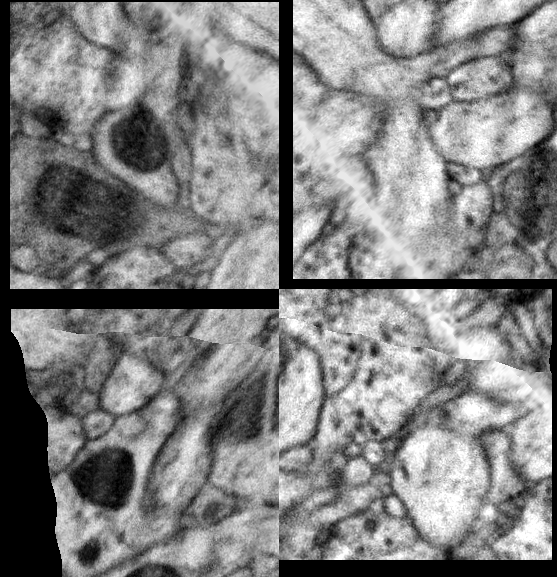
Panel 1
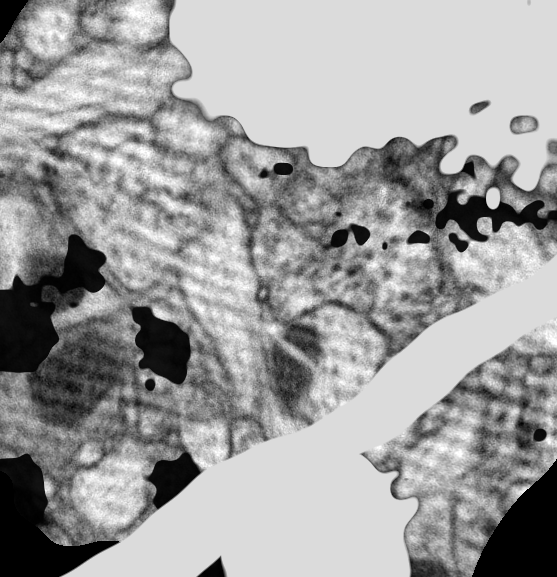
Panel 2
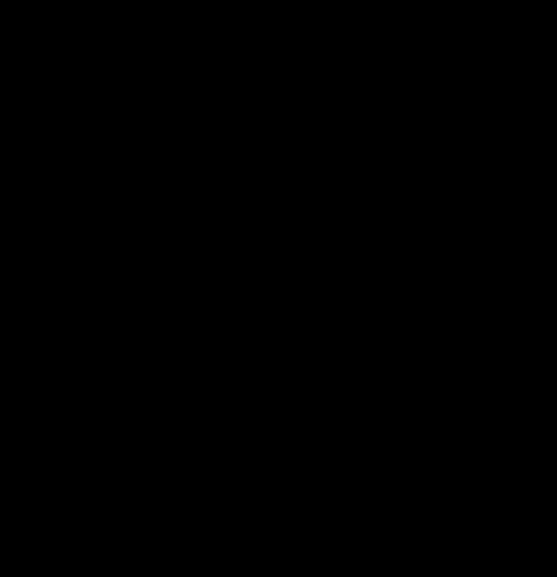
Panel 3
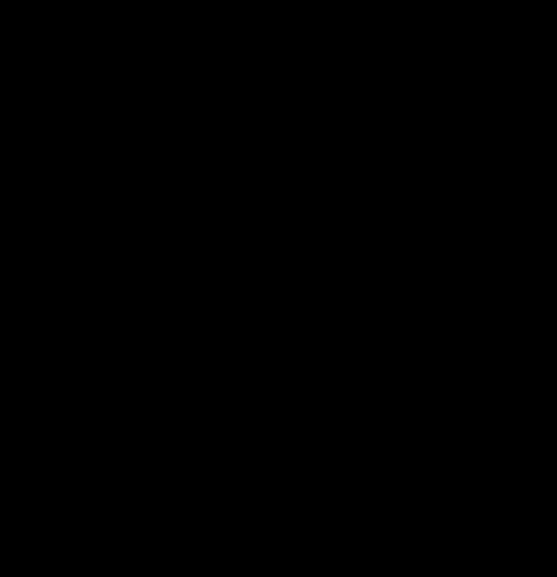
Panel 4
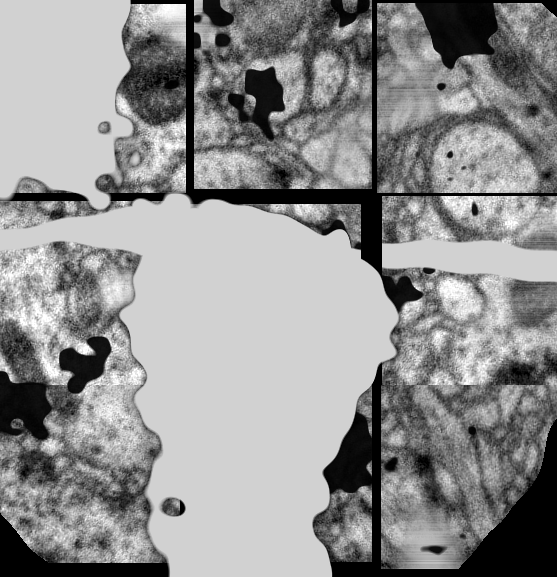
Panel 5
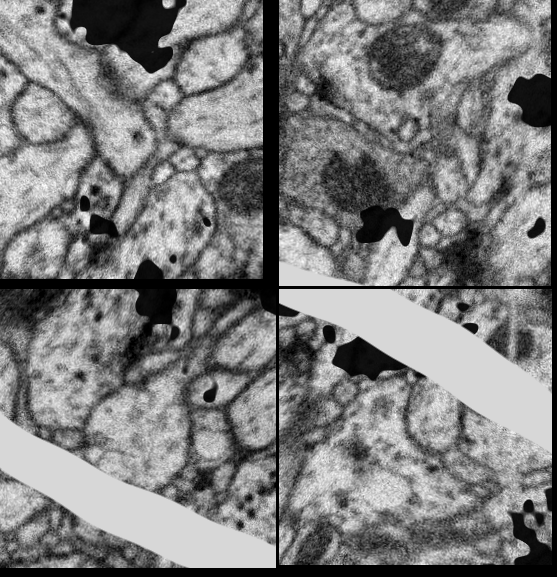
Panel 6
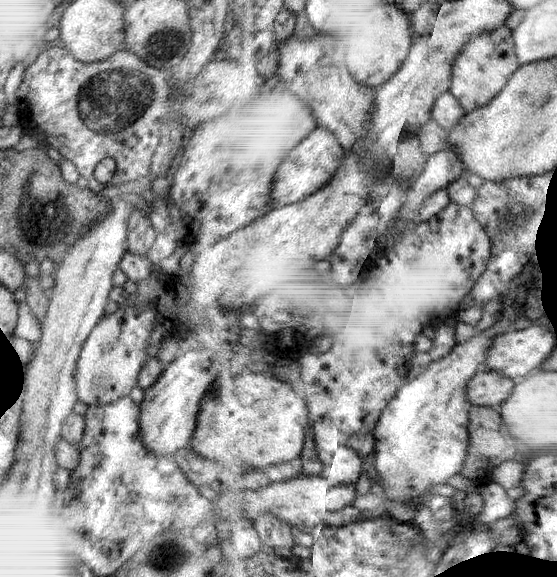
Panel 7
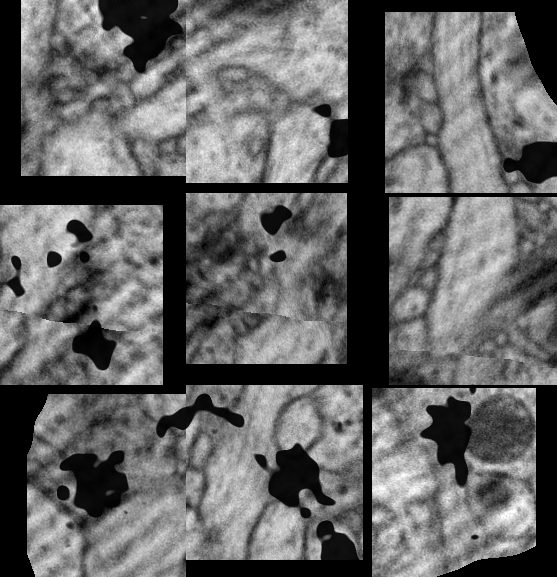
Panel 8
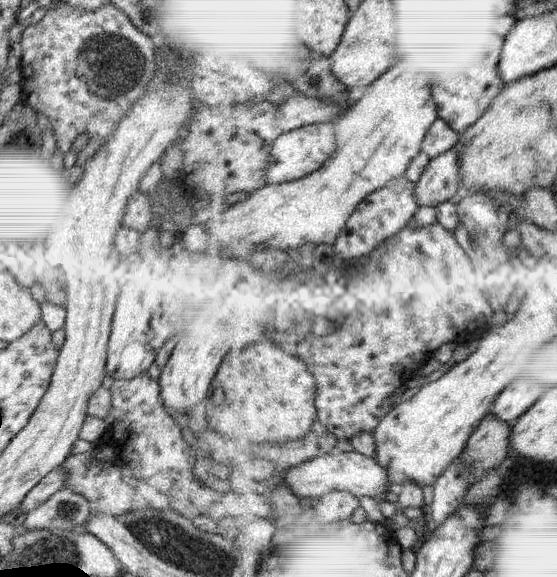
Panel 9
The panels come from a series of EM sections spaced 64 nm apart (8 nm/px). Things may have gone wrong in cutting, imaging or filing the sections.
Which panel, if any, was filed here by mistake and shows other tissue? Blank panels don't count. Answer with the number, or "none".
5

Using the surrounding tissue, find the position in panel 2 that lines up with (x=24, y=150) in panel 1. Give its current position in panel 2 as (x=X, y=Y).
(x=2, y=393)

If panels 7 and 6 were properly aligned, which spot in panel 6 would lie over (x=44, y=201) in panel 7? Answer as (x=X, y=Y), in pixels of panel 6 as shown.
(x=349, y=168)

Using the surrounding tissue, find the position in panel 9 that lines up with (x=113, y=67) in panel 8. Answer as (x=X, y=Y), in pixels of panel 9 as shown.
(x=369, y=522)

